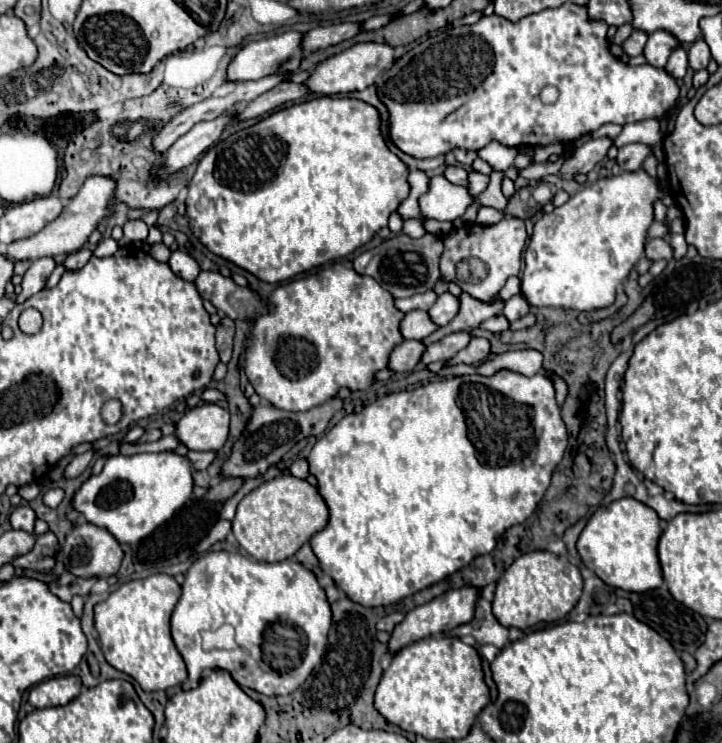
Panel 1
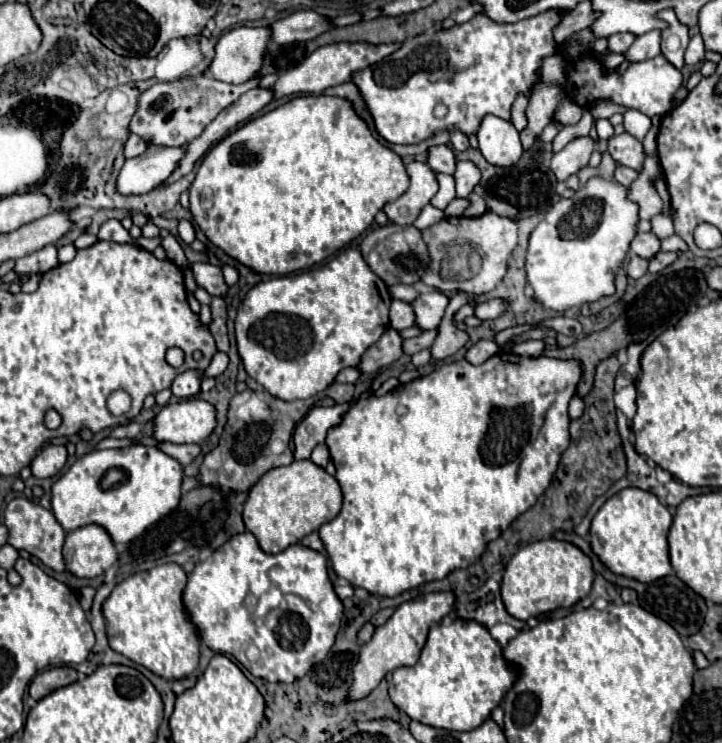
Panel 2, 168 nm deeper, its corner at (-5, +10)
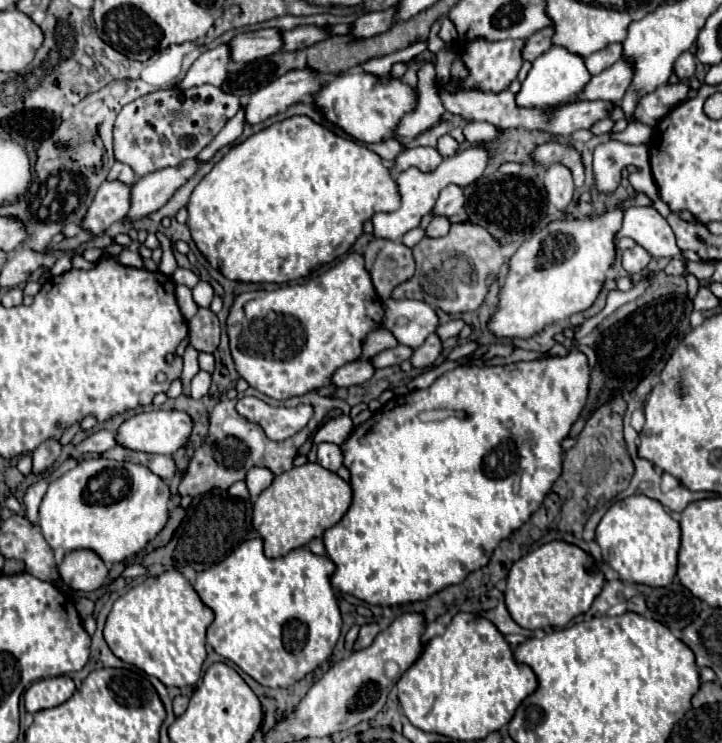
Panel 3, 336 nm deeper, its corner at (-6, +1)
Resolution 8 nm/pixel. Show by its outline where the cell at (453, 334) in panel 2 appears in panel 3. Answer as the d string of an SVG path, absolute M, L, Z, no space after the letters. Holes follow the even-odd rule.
M429 334L427 340L413 350L413 356L411 356L411 364L413 368L417 370L423 370L423 368L429 368L435 364L437 356L441 354L441 340L437 334Z

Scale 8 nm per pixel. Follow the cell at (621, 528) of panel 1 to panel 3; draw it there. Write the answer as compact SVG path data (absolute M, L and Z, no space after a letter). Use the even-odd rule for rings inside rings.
M641 494L617 500L601 518L595 540L601 546L603 560L623 582L645 586L669 586L673 582L679 552L679 522L671 518L661 502Z

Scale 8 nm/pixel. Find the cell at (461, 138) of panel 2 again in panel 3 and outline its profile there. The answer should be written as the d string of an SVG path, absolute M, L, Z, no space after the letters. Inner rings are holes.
M445 134L445 136L439 138L439 142L437 142L437 152L439 152L443 158L449 158L449 156L457 154L457 150L459 150L459 144L457 144L449 134Z

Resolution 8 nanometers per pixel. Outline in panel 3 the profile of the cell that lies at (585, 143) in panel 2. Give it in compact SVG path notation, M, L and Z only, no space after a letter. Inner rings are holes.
M551 166L545 172L545 190L547 190L547 200L557 208L565 210L573 202L573 178L565 166Z

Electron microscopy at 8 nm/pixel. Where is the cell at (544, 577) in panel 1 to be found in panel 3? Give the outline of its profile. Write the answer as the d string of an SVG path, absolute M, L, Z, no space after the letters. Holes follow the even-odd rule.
M553 540L529 552L527 556L523 556L523 560L517 560L511 566L507 576L505 604L511 618L527 630L537 630L545 626L563 628L575 616L585 614L591 608L603 584L603 570L591 554L563 540Z

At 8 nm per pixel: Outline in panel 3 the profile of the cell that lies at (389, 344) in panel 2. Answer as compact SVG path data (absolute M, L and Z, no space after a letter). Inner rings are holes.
M369 360L365 362L349 362L345 366L341 366L333 376L331 376L331 384L335 388L349 388L349 386L355 386L355 384L363 384L367 382L371 376L373 376L373 366Z

